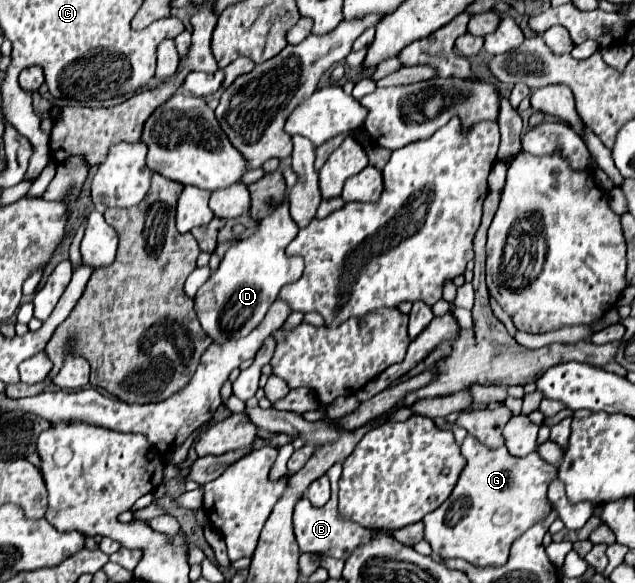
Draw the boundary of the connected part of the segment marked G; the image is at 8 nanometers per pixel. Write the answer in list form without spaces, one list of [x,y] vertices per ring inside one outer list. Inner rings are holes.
[[[466,436],[460,444],[462,456],[466,458],[466,466],[460,472],[460,478],[452,490],[452,494],[442,502],[442,506],[430,512],[424,524],[424,540],[432,546],[432,550],[442,558],[462,558],[474,566],[502,566],[508,558],[510,546],[514,538],[524,534],[534,522],[546,518],[550,512],[550,502],[546,498],[548,484],[556,476],[556,468],[540,458],[538,452],[528,454],[526,458],[512,458],[506,454],[506,448],[486,448],[474,436]]]

